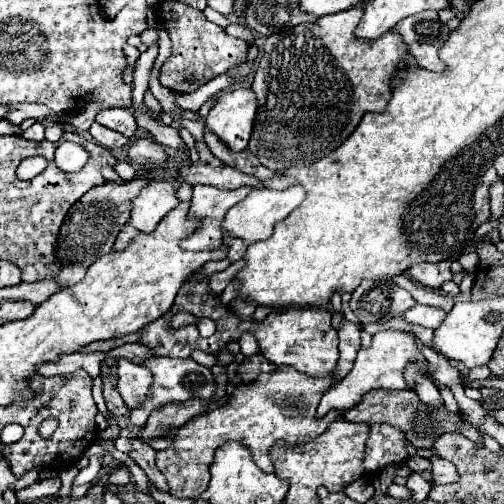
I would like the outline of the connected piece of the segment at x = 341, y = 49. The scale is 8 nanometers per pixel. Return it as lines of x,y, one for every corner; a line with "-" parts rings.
354,6
350,10
322,16
314,24
300,24
296,28
276,32
266,38
264,54
260,58
252,92
258,100
258,116
250,136
248,150
262,166
272,170
286,170
290,166
310,166
318,158
336,150
358,126
366,112
384,112
390,100
390,78
402,66
406,46
394,32
386,32
374,42
358,40
352,32
358,26
364,10

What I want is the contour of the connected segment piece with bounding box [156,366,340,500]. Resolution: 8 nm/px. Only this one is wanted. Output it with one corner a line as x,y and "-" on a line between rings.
278,366
274,372
262,374
254,384
236,386
224,406
190,418
174,432
172,446
156,452
156,466
166,476
170,488
168,492
174,498
196,500
210,484
210,464
214,460
214,452
230,440
242,442
262,472
274,472
274,464
270,464
270,448
274,448
278,440
286,446
310,442
328,428
330,420
340,416
338,410
332,410
322,420
314,418
320,396
330,386
332,378
332,374
312,378
296,372
292,366

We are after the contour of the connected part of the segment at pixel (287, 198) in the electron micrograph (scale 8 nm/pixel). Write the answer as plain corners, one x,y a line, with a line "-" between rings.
300,184
288,188
288,190
252,190
242,202
238,202
234,208
230,208
222,220
222,232
234,238
240,238
248,244
258,242
258,240
266,240
272,236
274,224
284,220
294,208
298,208
304,200
304,188

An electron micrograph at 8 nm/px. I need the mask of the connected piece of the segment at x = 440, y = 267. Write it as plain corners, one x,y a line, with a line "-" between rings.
442,260
436,264
416,264
408,270
414,282
426,286
426,288
440,288
444,282
452,278
450,272
450,260

